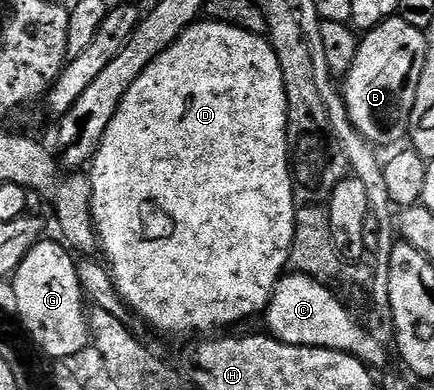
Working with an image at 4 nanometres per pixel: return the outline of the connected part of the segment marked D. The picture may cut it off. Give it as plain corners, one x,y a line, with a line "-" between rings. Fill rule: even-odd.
206,18
201,22
191,24
189,28
185,28
176,38
176,42
172,42
167,46
144,70
144,74
140,74
136,78
136,82
132,82
128,94
124,94
124,98
120,102
116,114
108,122
108,130
104,130
104,138
96,150
92,163
89,165
88,175
90,177
90,213
94,219
94,231
96,233
97,243
100,245
100,252
102,248
103,254
106,255
104,257
105,263
110,269
110,276
114,279
114,285
120,294
120,298
130,307
131,313
137,319
139,316
144,323
151,324
158,332
167,332
170,336
186,336
189,332
198,332
194,334
214,334
219,330
229,329
226,328
229,324
238,324
241,320
246,320
249,316
256,315
257,312
258,315
265,313
266,307
270,304
270,299
274,293
274,288
287,271
290,247
293,244
296,185
294,183
294,177
291,175
288,124
289,100
286,97
284,74
281,73
280,62
276,58
274,47
270,45
269,39
257,36
251,32
245,32
231,24
223,24
221,20

